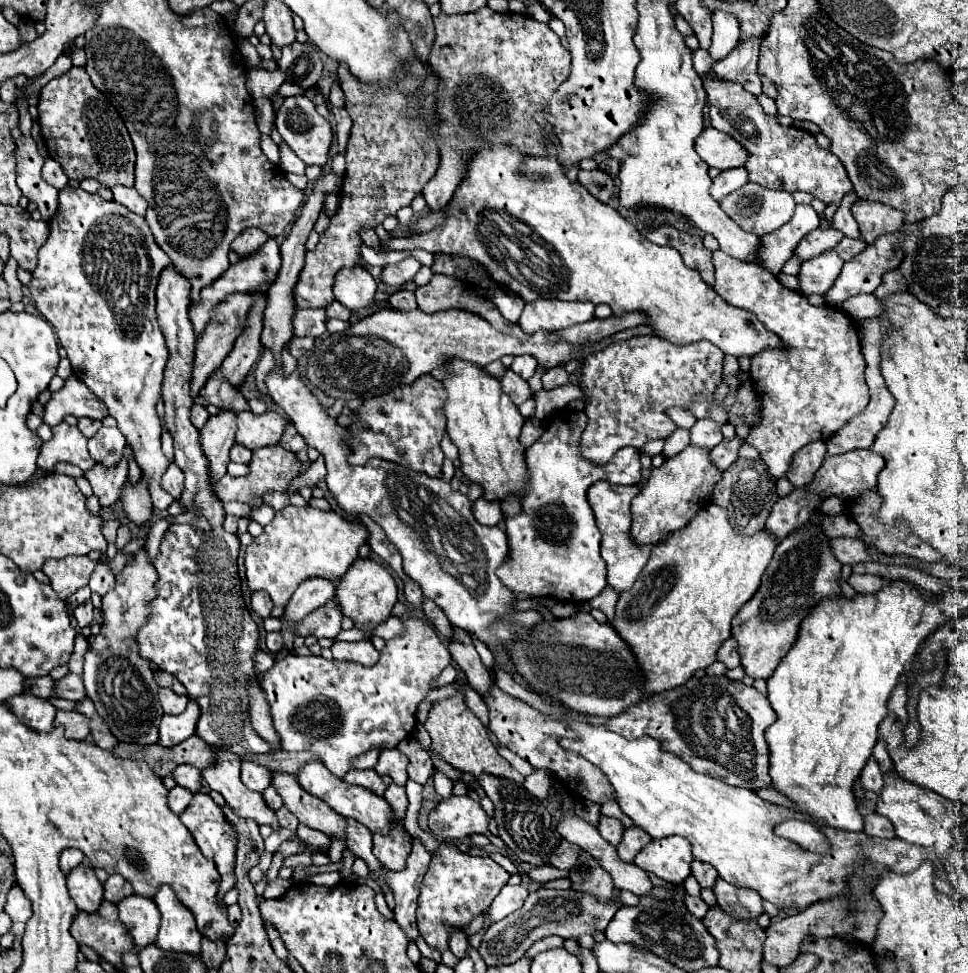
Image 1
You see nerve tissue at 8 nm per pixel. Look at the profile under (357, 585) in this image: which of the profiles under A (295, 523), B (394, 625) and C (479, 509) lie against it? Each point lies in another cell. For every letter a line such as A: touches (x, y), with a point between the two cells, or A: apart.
A: touches (347, 569)
B: touches (378, 624)
C: apart

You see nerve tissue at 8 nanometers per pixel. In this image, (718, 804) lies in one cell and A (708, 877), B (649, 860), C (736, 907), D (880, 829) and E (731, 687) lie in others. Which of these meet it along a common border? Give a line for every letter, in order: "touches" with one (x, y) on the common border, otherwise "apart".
A: touches (709, 864)
B: touches (681, 836)
C: touches (741, 886)
D: touches (877, 837)
E: touches (679, 758)

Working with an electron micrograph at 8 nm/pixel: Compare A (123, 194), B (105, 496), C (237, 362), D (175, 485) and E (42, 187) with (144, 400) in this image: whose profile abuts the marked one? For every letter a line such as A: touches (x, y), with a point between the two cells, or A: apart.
A: touches (128, 208)
B: touches (131, 449)
C: apart
D: touches (162, 486)
E: touches (57, 206)

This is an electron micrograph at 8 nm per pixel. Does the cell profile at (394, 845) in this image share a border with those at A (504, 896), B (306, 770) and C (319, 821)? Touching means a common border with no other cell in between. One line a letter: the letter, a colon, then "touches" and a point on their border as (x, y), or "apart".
A: apart
B: touches (387, 831)
C: apart

